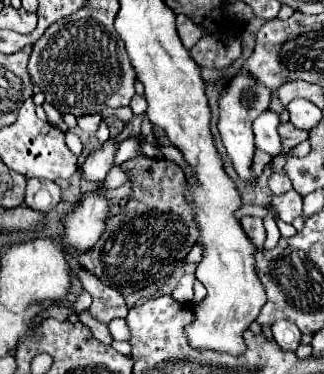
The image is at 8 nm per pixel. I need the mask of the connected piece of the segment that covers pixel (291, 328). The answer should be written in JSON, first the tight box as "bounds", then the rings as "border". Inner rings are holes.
{"bounds":[272,320,302,350],"border":[[[278,320],[278,324],[272,324],[272,334],[278,346],[284,350],[296,350],[302,336],[298,326],[290,320]]]}

